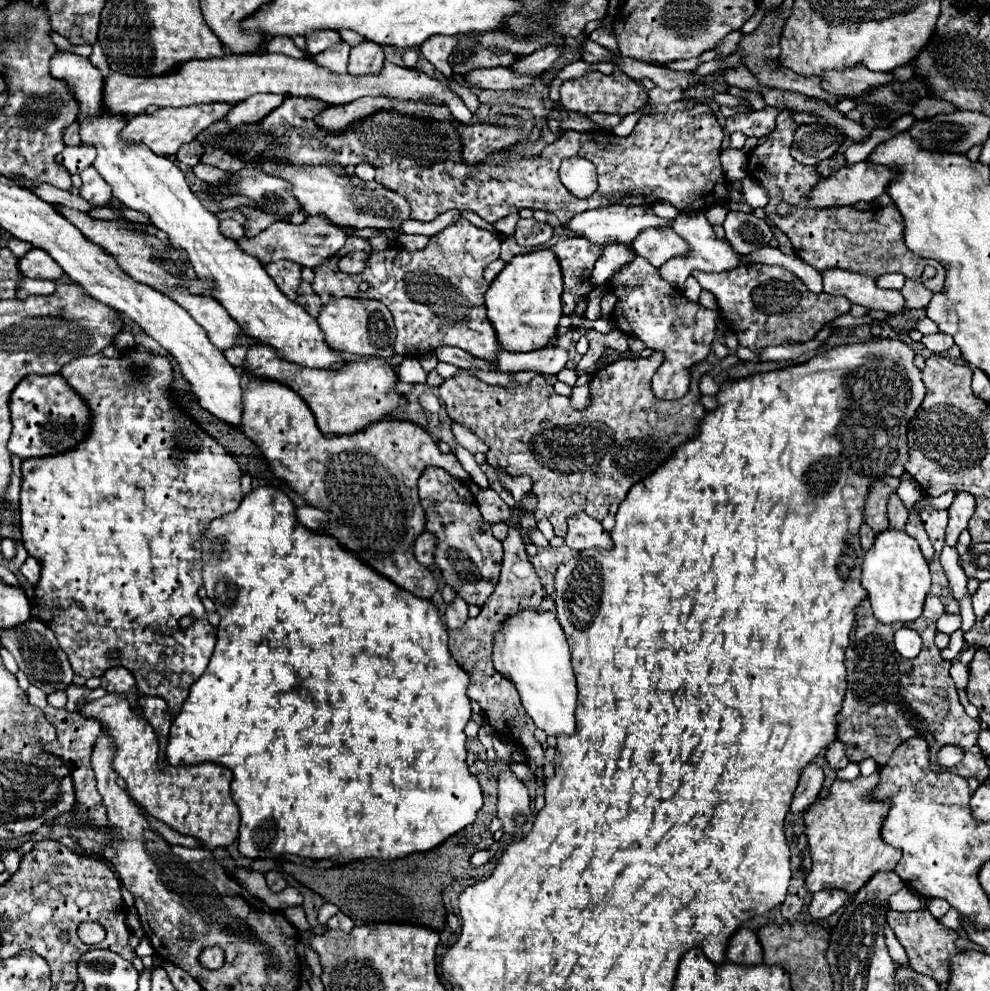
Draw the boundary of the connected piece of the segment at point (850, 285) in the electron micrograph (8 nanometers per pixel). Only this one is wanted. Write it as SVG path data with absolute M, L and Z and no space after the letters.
M826 269L820 271L824 293L844 295L850 303L862 305L866 309L882 309L886 313L904 313L904 297L900 291L880 289L876 279L846 269Z

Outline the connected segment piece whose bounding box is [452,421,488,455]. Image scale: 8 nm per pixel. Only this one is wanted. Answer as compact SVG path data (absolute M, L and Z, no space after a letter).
M452 421L452 433L454 433L454 437L456 437L456 441L464 447L464 449L468 449L470 453L488 453L488 445L484 443L484 441L480 441L476 435L472 435L470 433L470 429L468 427L462 427L462 425L458 425L456 421Z

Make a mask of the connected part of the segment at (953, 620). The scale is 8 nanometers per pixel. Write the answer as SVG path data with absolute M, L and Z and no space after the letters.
M944 613L940 619L938 619L938 631L942 631L942 633L954 633L956 629L960 629L960 615L948 615L948 613Z

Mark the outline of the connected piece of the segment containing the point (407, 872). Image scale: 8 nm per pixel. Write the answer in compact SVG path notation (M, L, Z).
M488 797L486 807L480 809L478 819L468 825L464 831L456 833L440 847L428 853L414 853L398 861L354 861L342 867L332 869L310 869L294 863L282 861L280 865L286 871L292 871L292 877L302 883L304 887L312 889L328 903L338 905L348 917L354 919L354 925L374 925L374 923L408 923L408 925L422 925L434 931L442 931L446 925L446 909L442 905L442 891L454 881L462 877L480 877L480 869L472 867L470 857L478 849L490 849L494 839L490 833L490 821L496 815L496 799Z

